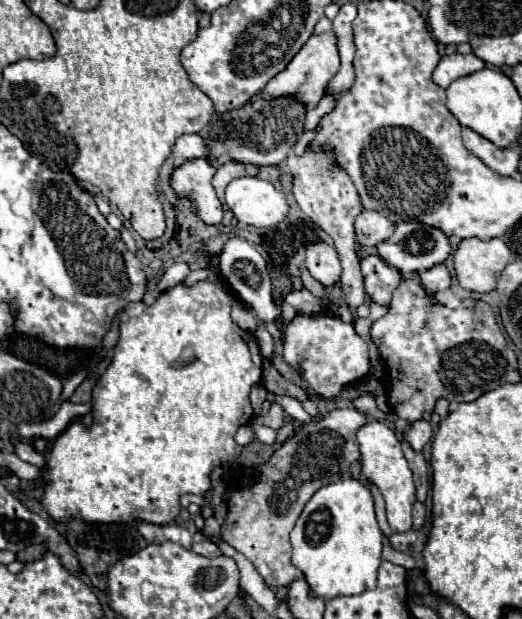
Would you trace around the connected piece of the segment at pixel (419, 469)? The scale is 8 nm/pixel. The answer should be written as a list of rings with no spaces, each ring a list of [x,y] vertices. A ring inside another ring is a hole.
[[[404,443],[404,455],[410,463],[410,469],[414,473],[414,483],[416,483],[416,491],[418,491],[418,501],[424,503],[426,501],[426,495],[428,495],[428,465],[424,461],[422,455],[414,453],[406,443]]]

